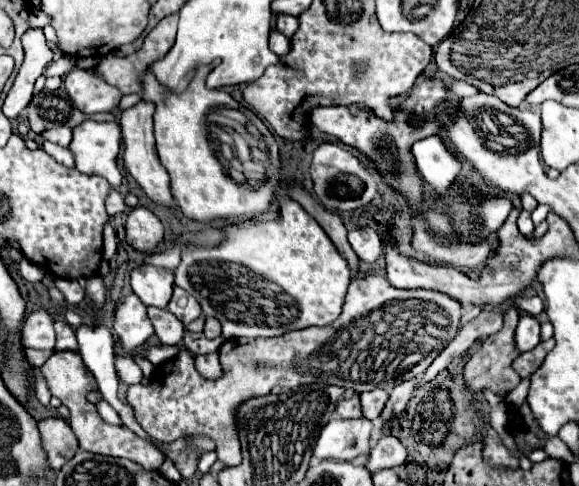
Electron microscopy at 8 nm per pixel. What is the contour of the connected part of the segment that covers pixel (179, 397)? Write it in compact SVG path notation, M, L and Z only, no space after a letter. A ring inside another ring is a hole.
M364 276L352 280L348 286L346 302L342 306L342 314L332 324L318 328L310 326L304 330L294 330L274 338L254 338L254 340L226 340L220 348L220 364L224 368L224 376L218 380L204 380L194 368L194 356L190 352L180 352L174 360L158 366L156 376L150 386L134 384L128 386L126 398L134 408L134 416L138 424L160 442L174 442L184 436L206 436L214 440L218 460L228 466L238 466L242 462L240 456L240 440L234 426L234 412L242 400L250 396L264 396L274 386L294 388L300 384L334 384L342 388L352 388L358 394L370 388L384 388L390 392L400 382L412 380L420 376L430 362L434 360L434 352L440 352L448 342L456 336L460 326L460 310L462 306L450 296L434 290L398 290L384 276ZM354 364L366 364L366 380L360 378L364 372L354 370Z

